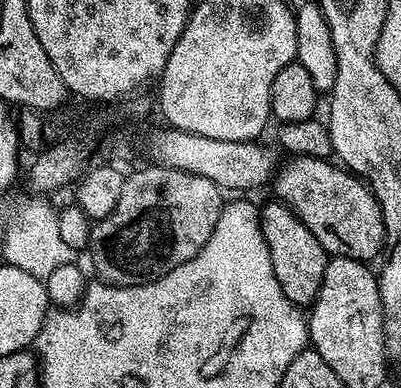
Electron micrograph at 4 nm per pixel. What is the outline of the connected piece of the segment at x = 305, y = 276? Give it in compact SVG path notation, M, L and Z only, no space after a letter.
M271 199L267 206L259 209L259 222L265 235L265 243L269 247L273 275L277 275L281 291L285 291L285 295L294 305L314 305L317 291L321 291L321 279L325 279L329 254L323 250L321 243L317 243L317 239L313 239L313 231L309 231L309 227L305 227L305 223L297 219L293 210L278 199Z

